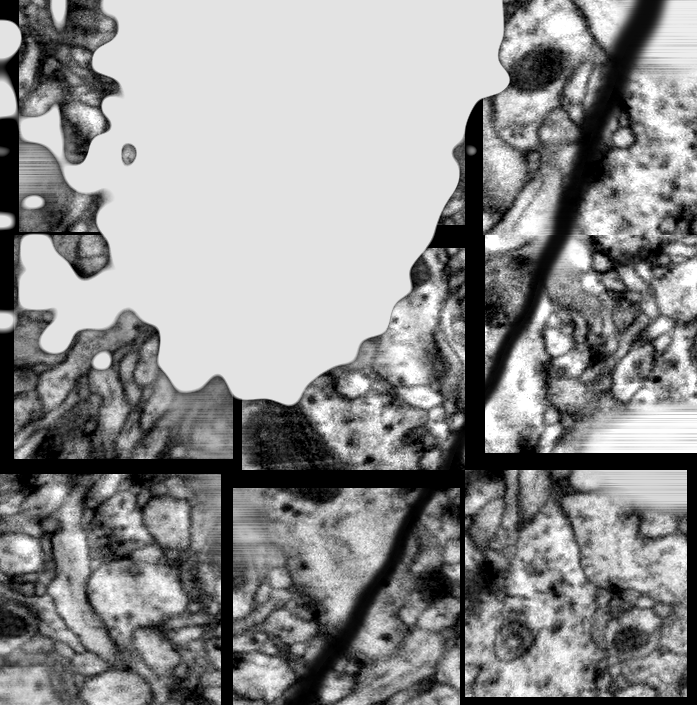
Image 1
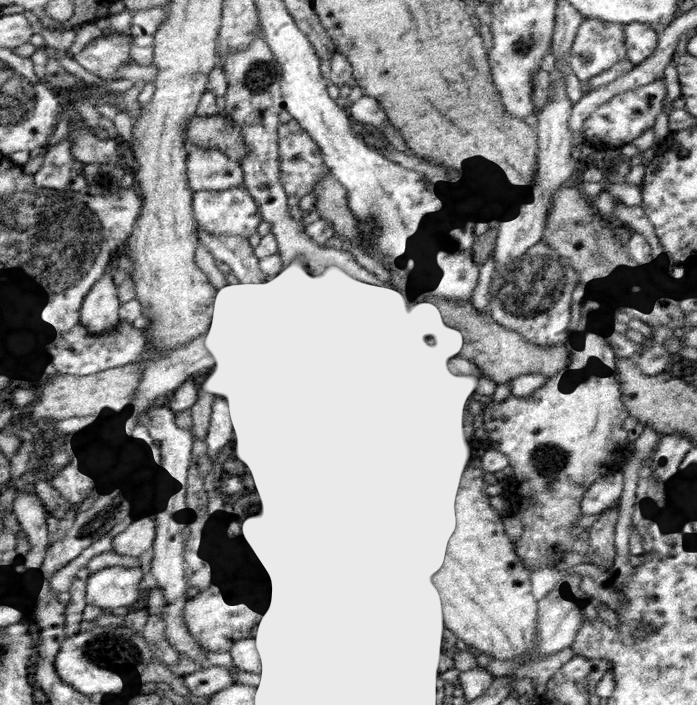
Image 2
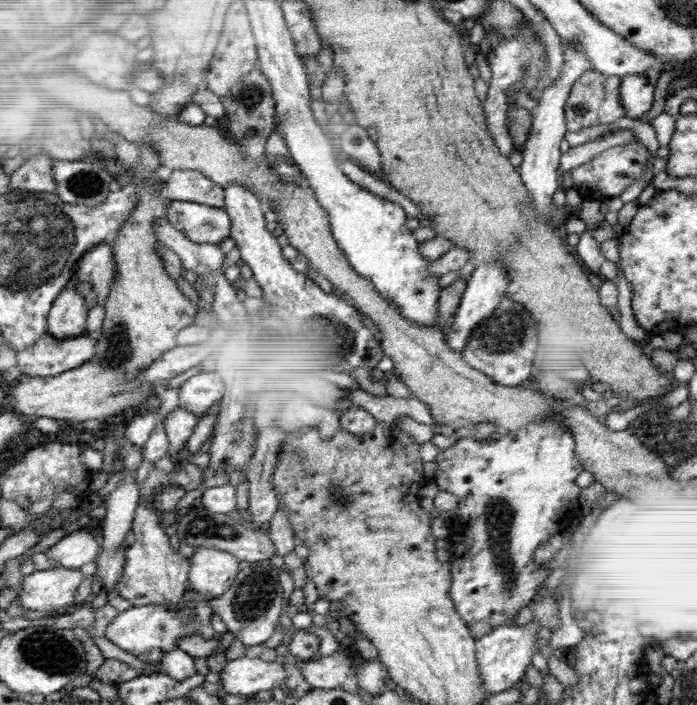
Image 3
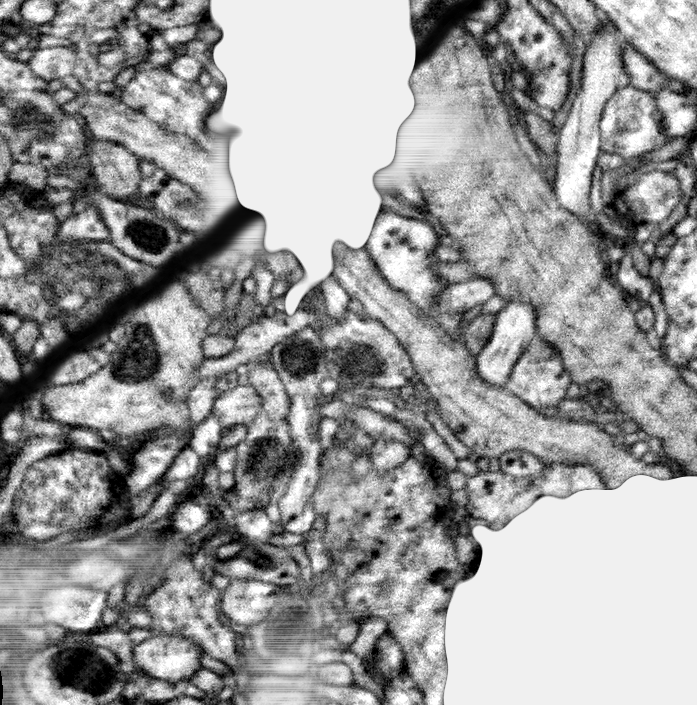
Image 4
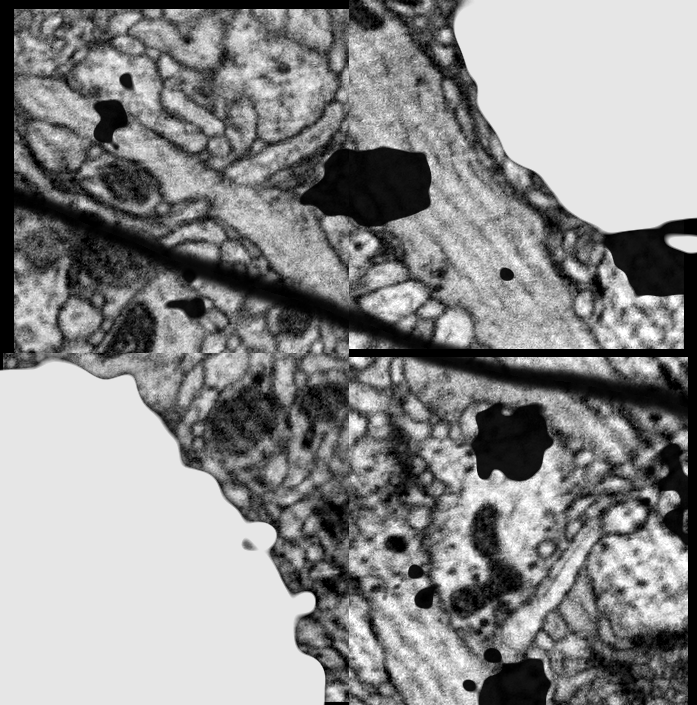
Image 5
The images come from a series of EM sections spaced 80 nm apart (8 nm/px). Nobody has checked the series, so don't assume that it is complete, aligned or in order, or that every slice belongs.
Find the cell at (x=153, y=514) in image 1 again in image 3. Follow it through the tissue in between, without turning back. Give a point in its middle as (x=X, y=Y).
(x=212, y=573)

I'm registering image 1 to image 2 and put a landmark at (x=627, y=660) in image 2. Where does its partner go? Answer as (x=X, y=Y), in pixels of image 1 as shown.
(x=495, y=669)

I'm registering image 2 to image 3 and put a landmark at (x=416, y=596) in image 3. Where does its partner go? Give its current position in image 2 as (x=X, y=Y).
(x=474, y=558)

